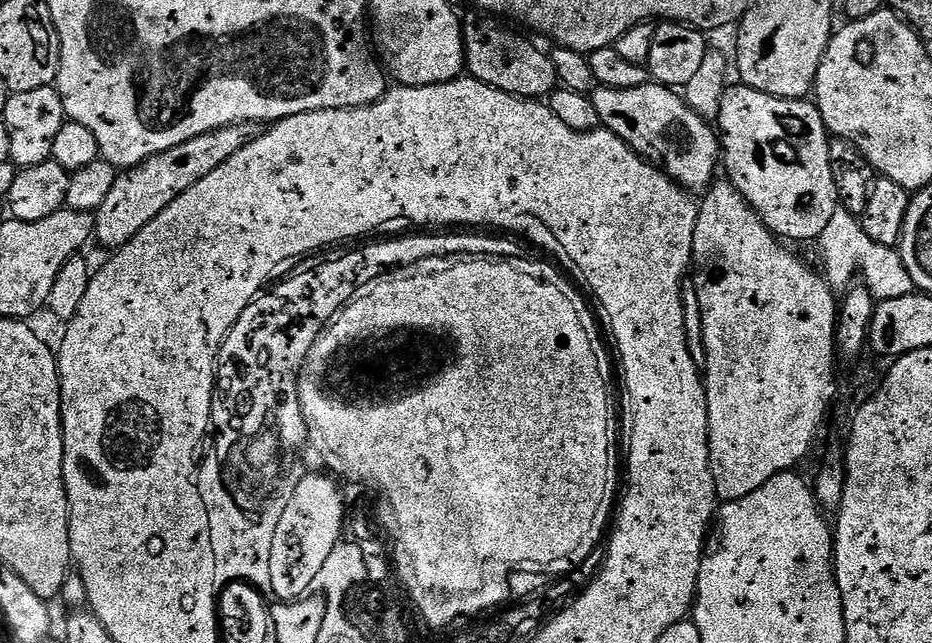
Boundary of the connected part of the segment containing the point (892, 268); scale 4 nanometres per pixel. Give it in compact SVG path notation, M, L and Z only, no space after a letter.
M842 207L836 208L829 225L822 230L822 234L816 241L816 246L820 248L822 255L828 257L824 262L826 266L824 276L835 295L846 293L858 272L862 273L863 284L878 302L909 296L915 289L915 284L901 260L899 251L874 242L866 234L859 219Z

